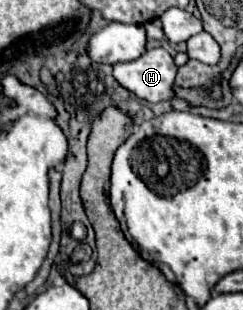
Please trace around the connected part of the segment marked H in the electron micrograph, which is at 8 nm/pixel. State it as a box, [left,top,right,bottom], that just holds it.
[113,48,177,102]

